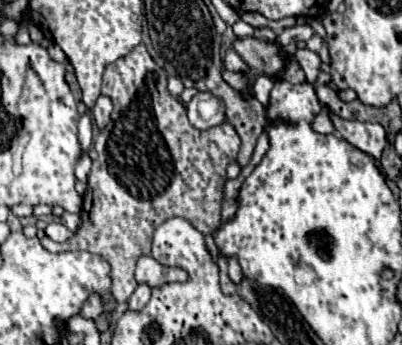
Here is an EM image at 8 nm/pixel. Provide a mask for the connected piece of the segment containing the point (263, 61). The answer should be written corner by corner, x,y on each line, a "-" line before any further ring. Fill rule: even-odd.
236,39
234,49
248,63
250,77
274,77
286,63
286,57
282,57
276,43
264,43
258,39

